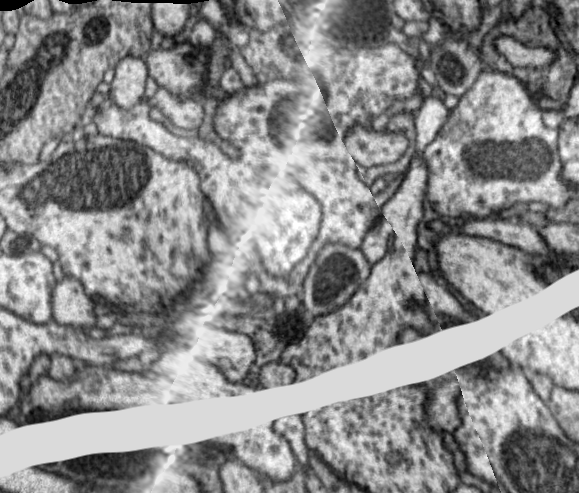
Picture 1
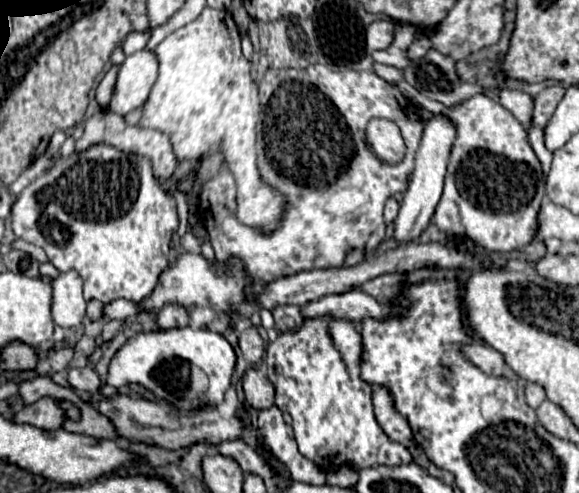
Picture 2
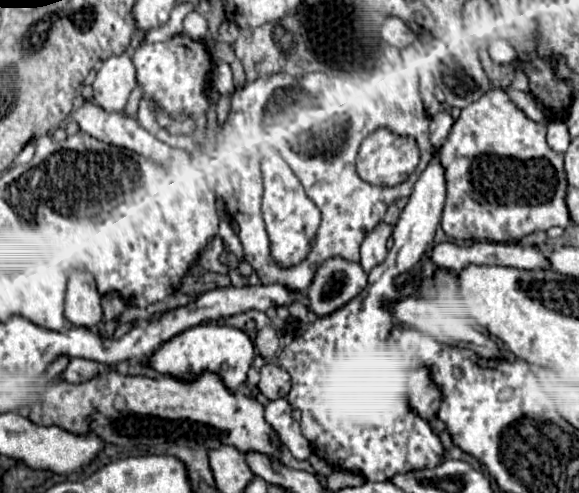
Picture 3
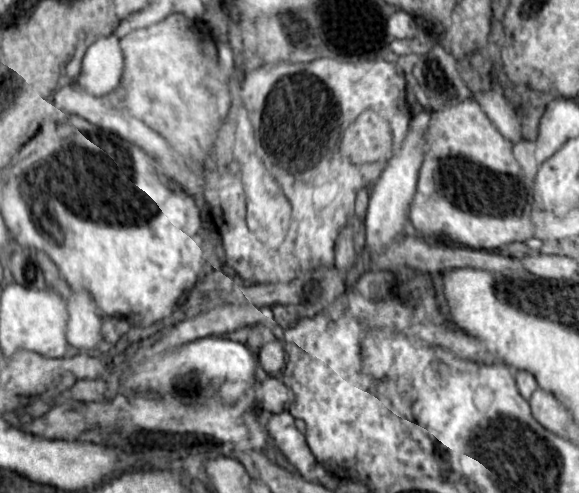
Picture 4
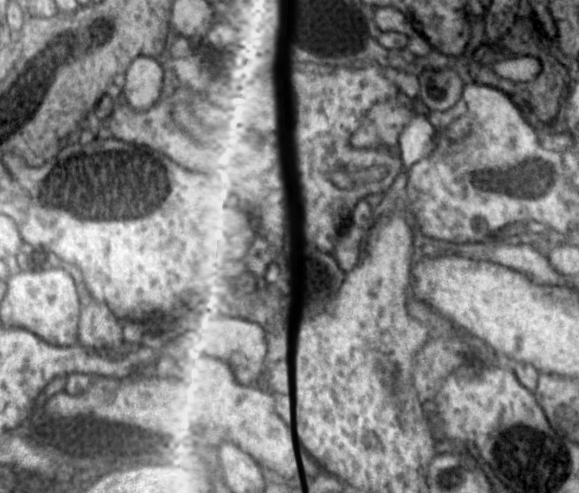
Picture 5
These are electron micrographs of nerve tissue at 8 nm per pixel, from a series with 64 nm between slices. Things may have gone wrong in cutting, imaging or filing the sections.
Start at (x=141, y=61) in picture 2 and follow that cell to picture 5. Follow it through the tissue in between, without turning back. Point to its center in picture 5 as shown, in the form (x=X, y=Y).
(x=145, y=86)

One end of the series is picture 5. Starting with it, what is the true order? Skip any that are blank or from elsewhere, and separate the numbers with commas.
5, 1, 3, 4, 2

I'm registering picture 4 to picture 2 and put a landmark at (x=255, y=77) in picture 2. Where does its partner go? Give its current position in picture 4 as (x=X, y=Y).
(x=243, y=83)

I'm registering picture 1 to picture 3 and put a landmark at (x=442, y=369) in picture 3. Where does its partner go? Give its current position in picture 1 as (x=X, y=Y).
(x=451, y=396)

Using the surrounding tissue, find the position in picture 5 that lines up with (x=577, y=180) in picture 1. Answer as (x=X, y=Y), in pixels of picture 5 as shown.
(x=578, y=200)

